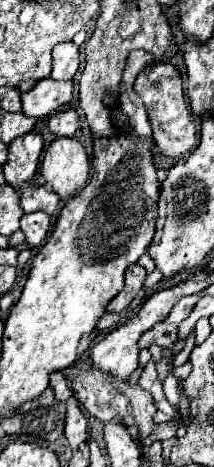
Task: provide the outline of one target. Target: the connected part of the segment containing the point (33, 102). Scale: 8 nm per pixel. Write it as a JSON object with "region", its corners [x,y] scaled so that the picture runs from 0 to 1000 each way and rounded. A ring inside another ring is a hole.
{"region":[[[243,167],[168,176],[168,184],[103,201],[103,240],[150,253],[215,253],[336,214],[346,180],[262,176]]]}

